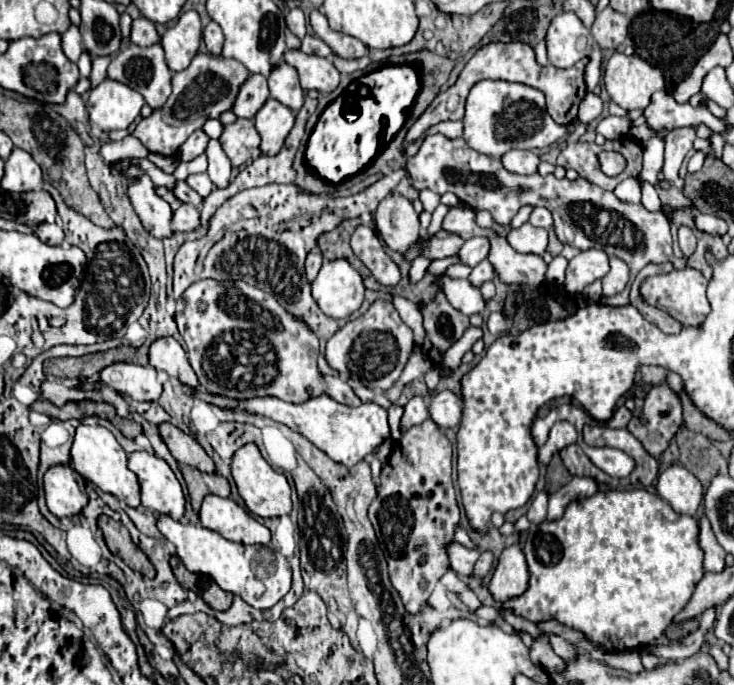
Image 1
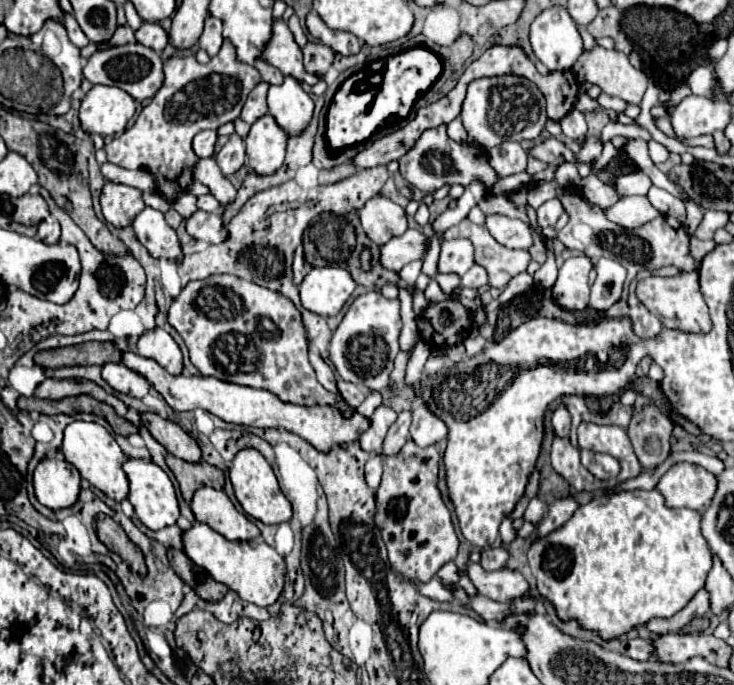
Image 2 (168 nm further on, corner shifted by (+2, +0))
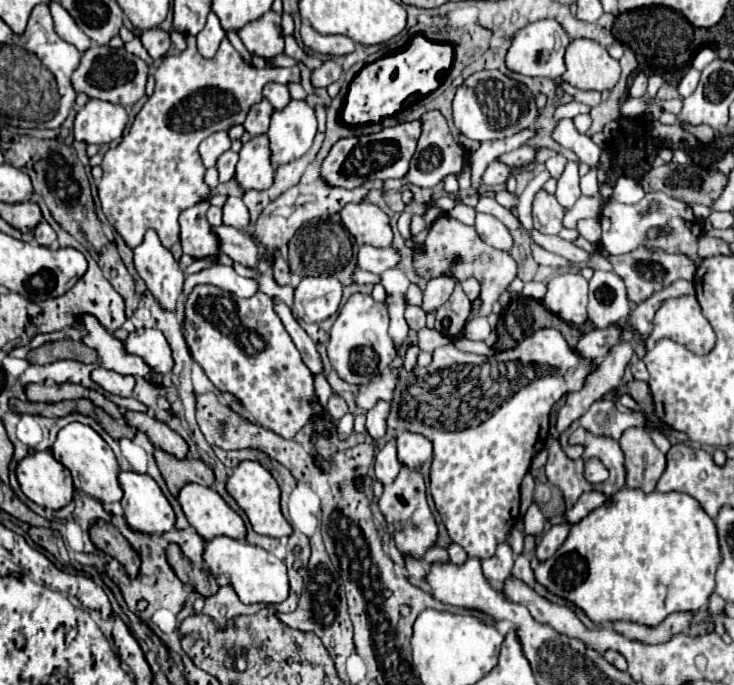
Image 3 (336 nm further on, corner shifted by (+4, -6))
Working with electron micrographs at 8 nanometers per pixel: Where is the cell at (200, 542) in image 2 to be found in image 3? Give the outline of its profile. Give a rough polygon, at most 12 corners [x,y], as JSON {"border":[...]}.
{"border":[[205,542],[213,574],[229,574],[243,604],[289,596],[285,562],[259,546]]}

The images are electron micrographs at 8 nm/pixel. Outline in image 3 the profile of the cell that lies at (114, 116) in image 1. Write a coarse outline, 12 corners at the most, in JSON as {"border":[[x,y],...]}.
{"border":[[89,100],[75,116],[75,140],[109,144],[121,138],[127,112]]}

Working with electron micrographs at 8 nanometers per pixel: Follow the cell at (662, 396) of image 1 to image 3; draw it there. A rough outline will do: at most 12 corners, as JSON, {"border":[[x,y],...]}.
{"border":[[643,428],[619,438],[625,486],[653,492],[665,454]]}

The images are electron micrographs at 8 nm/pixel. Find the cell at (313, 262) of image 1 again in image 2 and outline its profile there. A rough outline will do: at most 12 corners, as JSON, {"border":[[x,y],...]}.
{"border":[[303,250],[295,252],[293,274],[299,286],[307,274]]}

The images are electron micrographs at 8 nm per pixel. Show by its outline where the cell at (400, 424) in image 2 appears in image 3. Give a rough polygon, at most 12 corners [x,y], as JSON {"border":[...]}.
{"border":[[395,440],[375,456],[375,476],[383,486],[395,480],[401,464]]}

